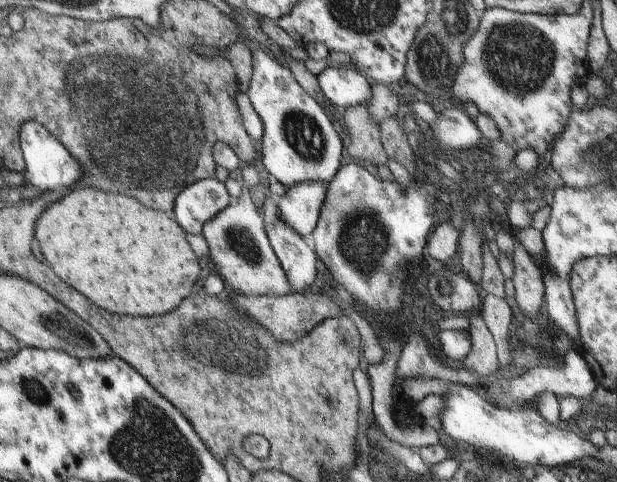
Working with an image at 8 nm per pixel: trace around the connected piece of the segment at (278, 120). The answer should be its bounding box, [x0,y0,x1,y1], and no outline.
[246,49,343,189]

